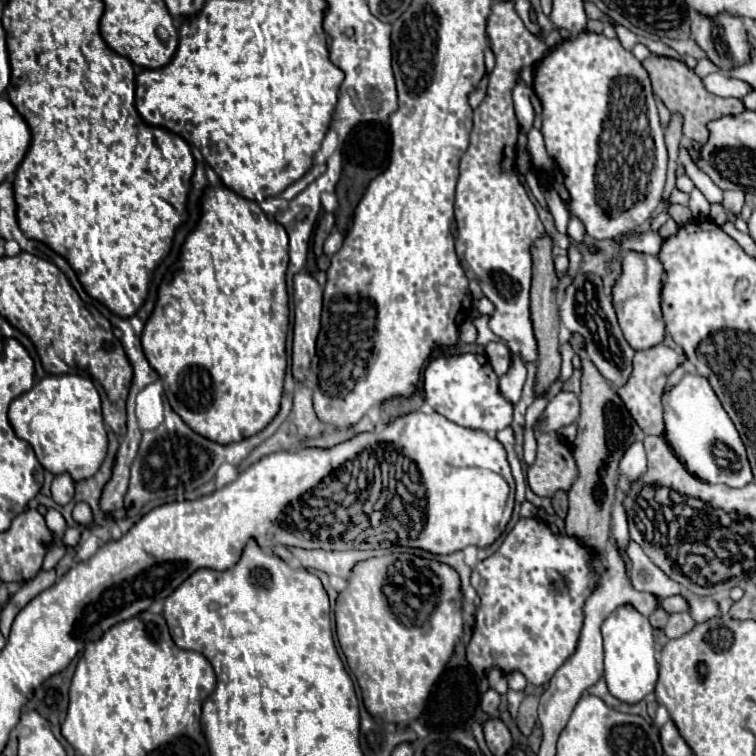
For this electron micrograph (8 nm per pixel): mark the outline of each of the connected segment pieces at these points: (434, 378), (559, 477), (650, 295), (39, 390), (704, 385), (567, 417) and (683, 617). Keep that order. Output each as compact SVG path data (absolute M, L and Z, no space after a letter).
M438 354L424 370L424 398L432 410L440 412L448 420L482 430L494 436L498 430L510 426L514 404L504 398L498 386L498 376L484 354Z
M554 434L538 436L538 460L528 470L528 484L538 496L552 496L556 490L568 490L576 480L576 464L570 446L558 442Z
M628 252L622 258L622 272L612 288L612 302L618 316L618 324L626 342L634 350L646 350L664 340L664 320L660 310L660 292L662 292L664 268L656 256L642 252Z
M60 374L60 376L46 376L38 384L34 384L32 390L24 392L18 396L10 408L8 408L8 420L16 432L18 438L30 442L30 446L36 452L38 462L50 470L52 474L62 474L64 470L72 474L74 480L84 480L92 474L98 472L102 460L106 458L108 450L108 438L106 438L106 428L102 420L102 410L100 410L100 396L98 390L94 388L92 380L78 376L78 374Z
M696 372L684 374L674 388L662 394L662 410L664 438L690 474L704 482L728 484L732 488L742 488L752 482L744 442L704 376L698 376Z
M558 392L550 402L548 408L542 412L538 420L538 428L544 432L556 432L568 424L576 424L580 416L580 400L574 392Z
M676 612L676 614L670 614L670 620L664 626L664 630L666 630L668 638L678 638L678 636L690 632L694 626L696 626L696 622L692 620L692 616L688 612Z

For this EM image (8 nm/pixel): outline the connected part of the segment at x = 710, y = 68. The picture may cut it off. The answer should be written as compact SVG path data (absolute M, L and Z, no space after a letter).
M702 58L700 62L698 62L698 66L694 68L694 72L700 76L700 78L704 78L706 74L712 74L712 72L720 72L720 68L710 60L710 58Z

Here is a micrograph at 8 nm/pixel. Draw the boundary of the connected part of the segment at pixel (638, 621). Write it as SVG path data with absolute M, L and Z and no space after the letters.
M622 604L602 622L602 638L604 638L604 678L610 694L622 702L636 704L646 694L654 692L658 680L658 664L654 654L652 626L648 618L642 616L632 604Z

